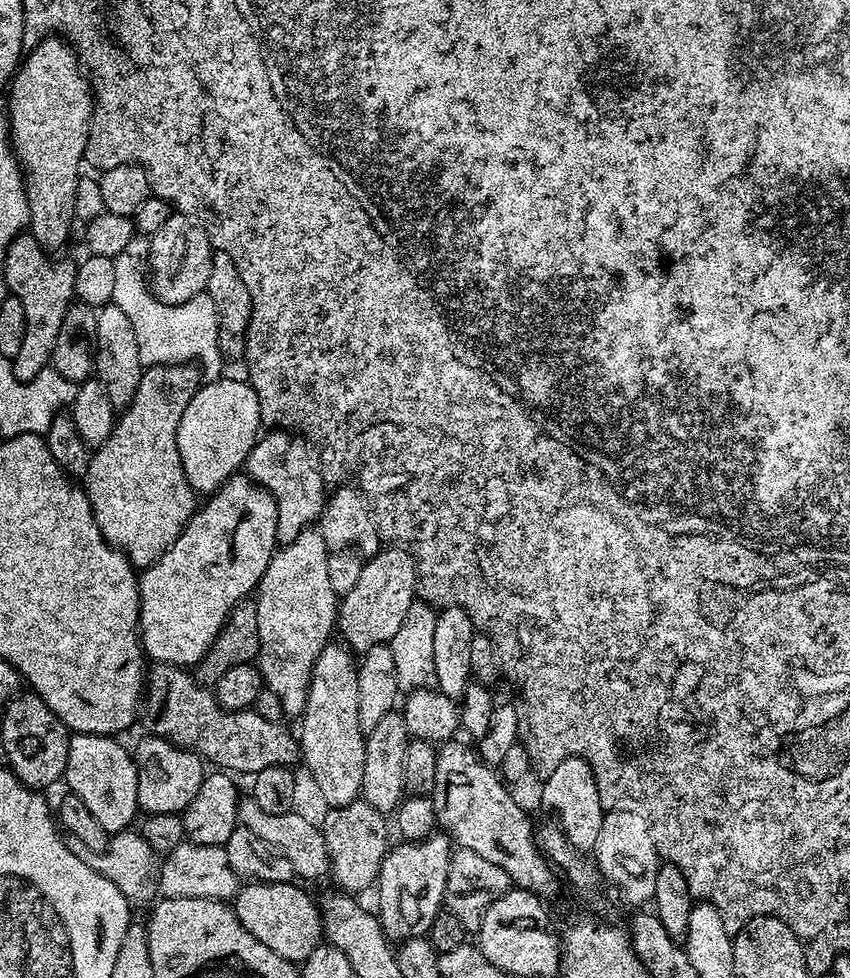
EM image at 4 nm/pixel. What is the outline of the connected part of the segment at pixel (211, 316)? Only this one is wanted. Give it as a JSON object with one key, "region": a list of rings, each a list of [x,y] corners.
{"region":[[[126,251],[113,257],[113,303],[125,311],[133,323],[137,337],[138,356],[145,367],[154,365],[178,365],[197,362],[201,365],[201,377],[208,382],[221,377],[223,353],[220,351],[220,316],[208,292],[202,291],[182,304],[170,304],[152,294],[148,287],[145,261]]]}

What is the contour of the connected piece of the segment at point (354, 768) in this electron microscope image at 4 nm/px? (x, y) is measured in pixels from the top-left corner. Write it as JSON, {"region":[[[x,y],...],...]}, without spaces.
{"region":[[[328,643],[318,654],[318,662],[314,662],[304,715],[298,720],[302,764],[304,760],[317,794],[328,808],[350,806],[350,802],[361,799],[366,734],[358,726],[357,667],[353,653],[343,643]]]}

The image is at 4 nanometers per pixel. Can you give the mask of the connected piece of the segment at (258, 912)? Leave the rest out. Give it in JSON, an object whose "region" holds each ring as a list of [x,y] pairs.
{"region":[[[248,882],[237,891],[234,897],[236,917],[274,954],[293,962],[302,962],[322,943],[324,925],[320,923],[320,909],[317,901],[312,900],[299,888],[296,882],[269,884],[267,882]]]}

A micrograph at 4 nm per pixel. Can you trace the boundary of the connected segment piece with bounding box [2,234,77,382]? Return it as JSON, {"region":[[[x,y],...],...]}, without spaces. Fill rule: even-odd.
{"region":[[[21,234],[10,242],[2,262],[7,291],[22,302],[22,310],[26,314],[26,335],[22,338],[22,347],[16,356],[11,357],[12,369],[20,380],[36,382],[45,375],[44,367],[47,369],[52,363],[54,342],[58,339],[62,318],[66,318],[66,310],[76,296],[77,265],[68,260],[52,259],[56,258],[38,246],[32,235]]]}

